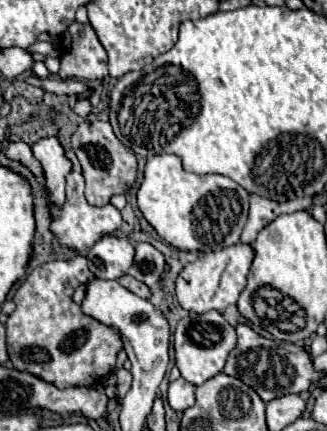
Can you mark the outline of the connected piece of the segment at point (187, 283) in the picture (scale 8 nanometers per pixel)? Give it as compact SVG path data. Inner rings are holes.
M234 244L230 248L224 248L220 252L204 254L202 258L190 262L184 266L184 270L176 278L176 298L178 304L188 312L208 312L218 310L224 312L226 306L236 304L240 292L246 284L248 268L252 266L252 248L248 244Z

